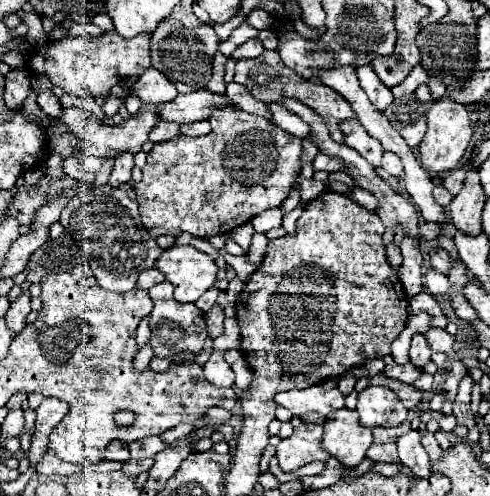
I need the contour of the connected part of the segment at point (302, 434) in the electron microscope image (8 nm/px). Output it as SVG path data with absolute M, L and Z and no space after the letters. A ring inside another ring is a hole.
M306 422L298 424L294 434L286 440L280 440L276 446L276 458L284 472L294 472L314 460L326 462L330 454L322 448L322 426Z

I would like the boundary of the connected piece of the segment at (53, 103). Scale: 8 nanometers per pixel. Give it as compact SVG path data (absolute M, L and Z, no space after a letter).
M50 90L38 94L38 106L40 106L50 118L58 118L58 116L62 114L62 110L64 110L62 104L60 104L60 100L58 100L58 96L54 96Z

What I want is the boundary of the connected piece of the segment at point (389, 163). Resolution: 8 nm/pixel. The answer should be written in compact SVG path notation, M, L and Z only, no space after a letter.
M384 152L384 156L382 156L382 168L384 168L388 174L396 176L396 178L402 176L400 158L396 158L396 154L392 154L392 152Z

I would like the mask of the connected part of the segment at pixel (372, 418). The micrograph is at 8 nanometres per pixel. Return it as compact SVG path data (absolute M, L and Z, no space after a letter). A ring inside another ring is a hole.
M368 386L362 390L358 394L356 410L360 414L360 424L368 428L392 428L408 418L408 410L398 400L396 392L386 386Z

